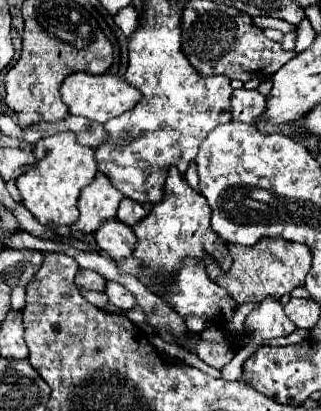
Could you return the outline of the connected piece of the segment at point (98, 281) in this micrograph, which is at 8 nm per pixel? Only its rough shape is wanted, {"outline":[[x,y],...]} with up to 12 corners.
{"outline":[[80,268],[76,284],[104,292],[106,278],[94,270]]}

